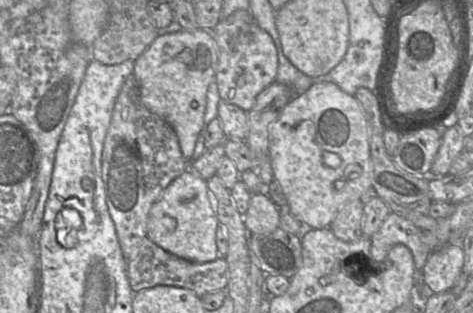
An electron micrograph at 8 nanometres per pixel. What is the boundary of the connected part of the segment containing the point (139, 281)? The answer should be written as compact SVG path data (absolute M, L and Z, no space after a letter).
M145 237L139 243L135 258L127 261L127 276L134 293L157 285L169 285L190 289L196 295L202 297L214 291L226 290L228 264L224 256L220 256L211 262L191 262L169 253L148 237Z

